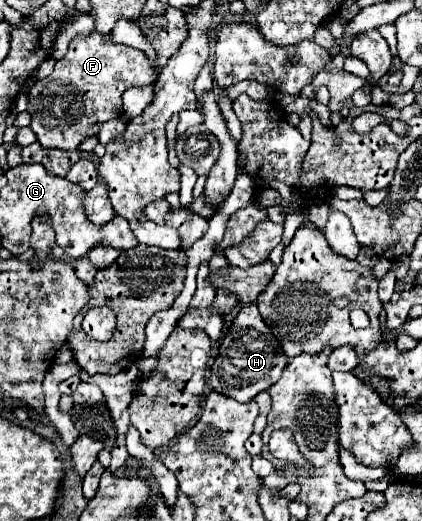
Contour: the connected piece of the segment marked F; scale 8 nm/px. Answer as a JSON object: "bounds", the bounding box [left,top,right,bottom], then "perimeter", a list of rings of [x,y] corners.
{"bounds":[28,31,156,149],"perimeter":[[[96,31],[90,37],[76,37],[68,47],[66,57],[56,63],[52,75],[36,81],[28,89],[28,113],[32,115],[30,127],[34,129],[42,147],[78,149],[80,143],[88,137],[94,137],[106,121],[122,115],[122,93],[128,87],[150,85],[154,83],[154,79],[156,73],[152,71],[150,61],[142,51],[122,43],[114,43],[112,35],[100,35]]]}

